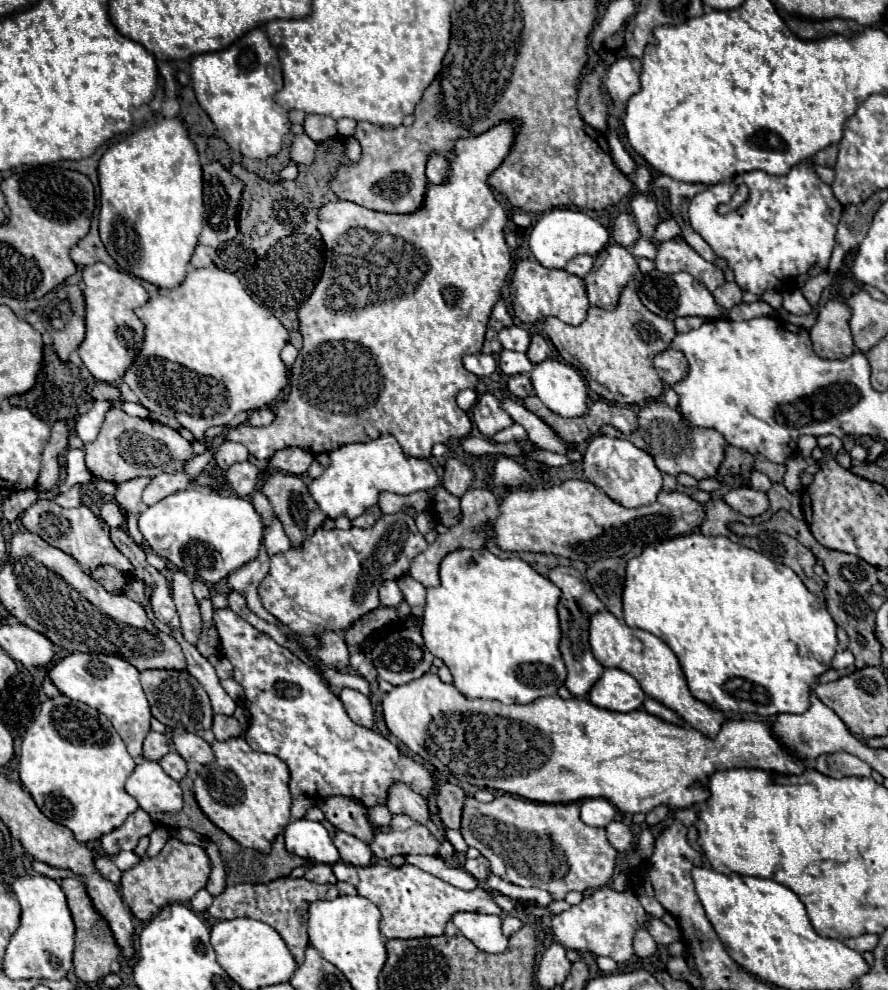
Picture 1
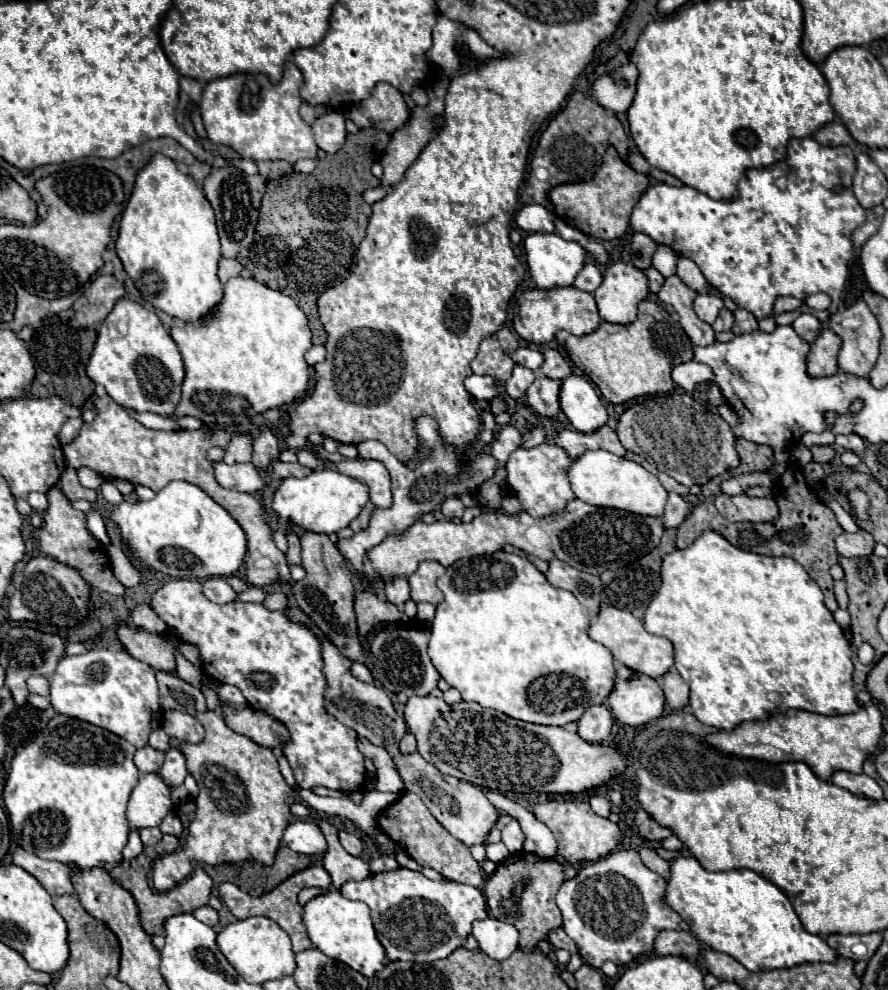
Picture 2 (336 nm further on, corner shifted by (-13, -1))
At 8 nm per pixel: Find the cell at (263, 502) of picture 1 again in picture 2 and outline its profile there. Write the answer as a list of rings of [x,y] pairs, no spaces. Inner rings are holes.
[[[215,463],[215,479],[227,489],[245,493],[259,493],[265,487],[263,477],[253,463],[237,463],[237,465]]]

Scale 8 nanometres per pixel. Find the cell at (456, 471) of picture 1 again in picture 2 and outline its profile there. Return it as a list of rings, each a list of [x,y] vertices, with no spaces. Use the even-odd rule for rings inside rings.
[[[449,497],[449,499],[445,499],[443,505],[441,505],[441,511],[443,511],[443,515],[445,515],[447,519],[461,517],[461,515],[463,515],[463,509],[465,509],[465,505],[463,505],[457,497]]]

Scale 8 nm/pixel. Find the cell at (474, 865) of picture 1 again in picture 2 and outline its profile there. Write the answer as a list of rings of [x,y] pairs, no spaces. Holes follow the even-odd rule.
[[[517,851],[497,865],[497,871],[485,881],[483,891],[491,915],[499,921],[515,925],[521,935],[519,947],[531,949],[539,943],[539,939],[545,939],[551,929],[561,927],[561,911],[557,909],[555,895],[561,883],[575,875],[577,875],[575,867],[569,865],[567,861],[541,859],[537,855]]]

